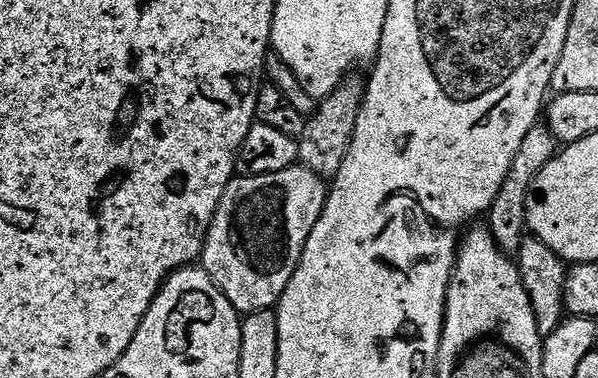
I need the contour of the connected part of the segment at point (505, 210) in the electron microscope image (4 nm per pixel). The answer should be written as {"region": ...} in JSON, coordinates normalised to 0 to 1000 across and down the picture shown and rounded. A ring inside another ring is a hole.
{"region":[[[896,333],[883,344],[876,376],[870,376],[870,397],[863,397],[863,418],[856,418],[856,450],[849,450],[849,471],[843,471],[843,492],[836,492],[836,513],[829,513],[829,534],[823,534],[816,563],[819,616],[839,667],[863,672],[870,661],[870,640],[883,619],[880,601],[883,503],[896,460],[903,460],[903,450],[916,439],[916,429],[926,415],[928,402],[935,399],[935,392],[933,373],[911,333]]]}

